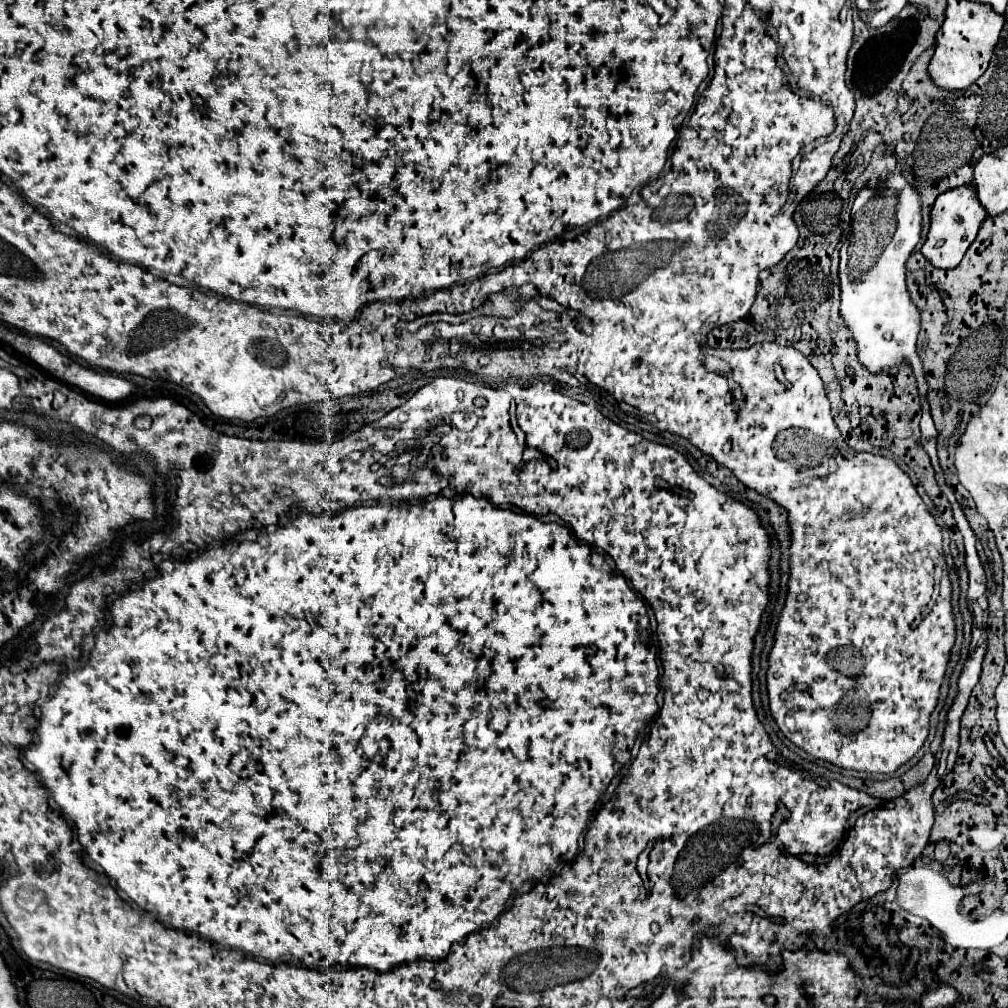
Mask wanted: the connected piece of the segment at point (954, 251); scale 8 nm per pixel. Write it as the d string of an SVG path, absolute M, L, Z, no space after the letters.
M961 186L947 190L937 196L933 208L931 208L931 228L927 234L927 240L921 248L921 254L935 266L935 268L955 268L971 242L977 236L977 230L985 218L985 210L981 208L979 200L975 198L973 186Z

